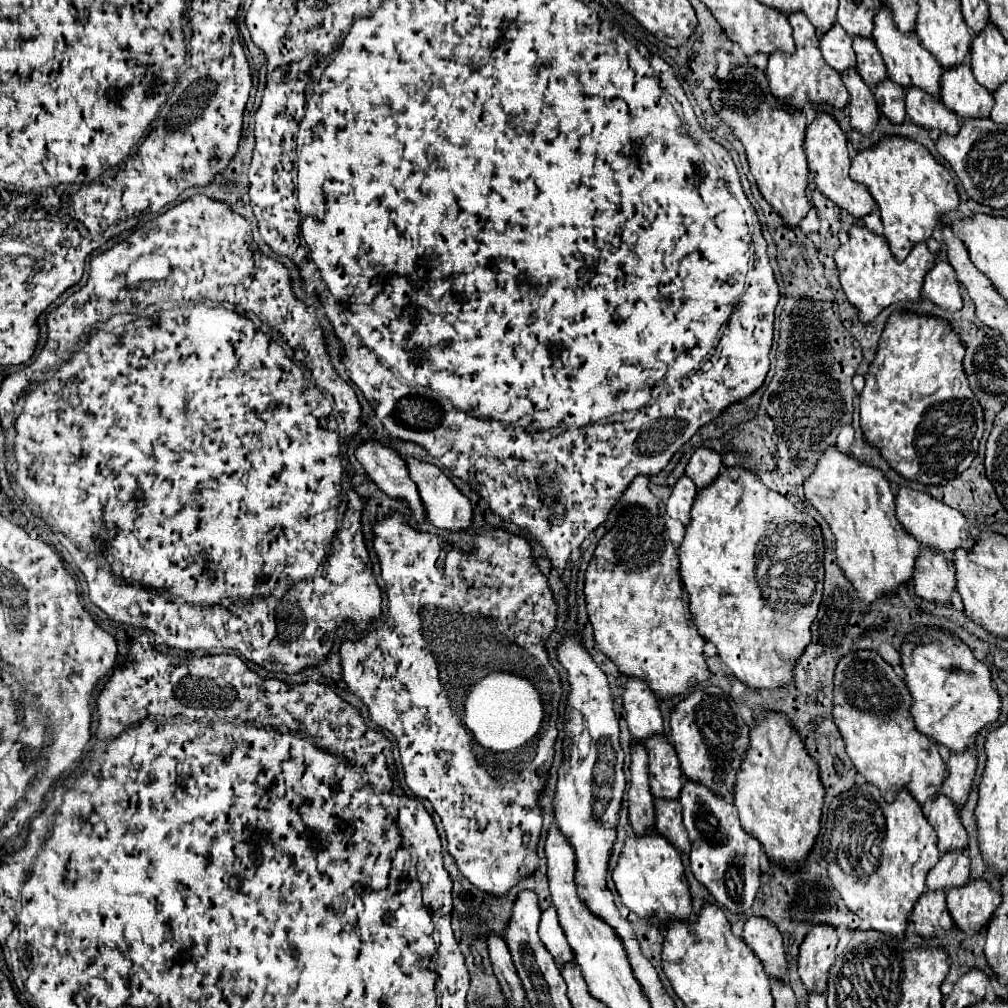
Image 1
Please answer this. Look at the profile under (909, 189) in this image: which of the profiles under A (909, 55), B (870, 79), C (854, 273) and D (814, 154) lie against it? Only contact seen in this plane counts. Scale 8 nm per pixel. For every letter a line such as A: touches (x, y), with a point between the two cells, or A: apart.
A: apart
B: apart
C: touches (894, 254)
D: touches (860, 182)

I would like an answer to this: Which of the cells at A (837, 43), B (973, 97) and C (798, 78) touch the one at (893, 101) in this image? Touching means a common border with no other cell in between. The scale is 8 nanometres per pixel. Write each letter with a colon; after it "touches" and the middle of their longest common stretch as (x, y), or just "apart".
A: apart
B: apart
C: apart

